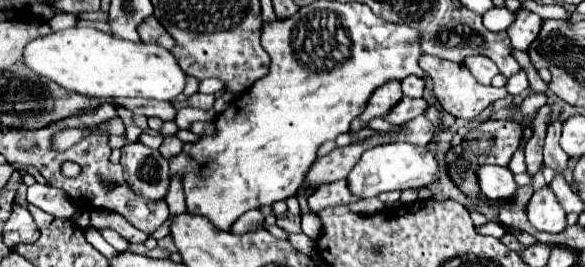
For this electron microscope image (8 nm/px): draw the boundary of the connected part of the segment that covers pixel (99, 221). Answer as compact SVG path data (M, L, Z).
M92 211L90 213L90 227L94 229L112 229L116 233L120 233L122 237L126 237L132 243L144 243L146 241L146 233L138 231L134 225L130 225L122 215L112 213L112 211Z

